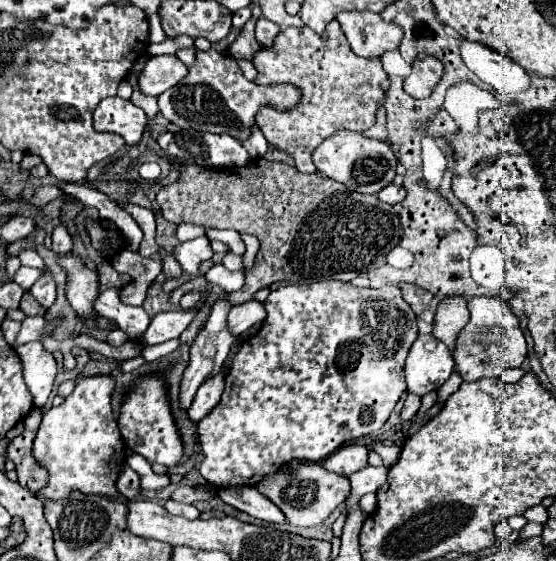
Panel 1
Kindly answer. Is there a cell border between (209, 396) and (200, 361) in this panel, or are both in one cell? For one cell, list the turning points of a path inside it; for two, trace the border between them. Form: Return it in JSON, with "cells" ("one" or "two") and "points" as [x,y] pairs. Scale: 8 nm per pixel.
{"cells":"two","points":[[187,409],[189,409],[199,386],[205,380],[224,372]]}

